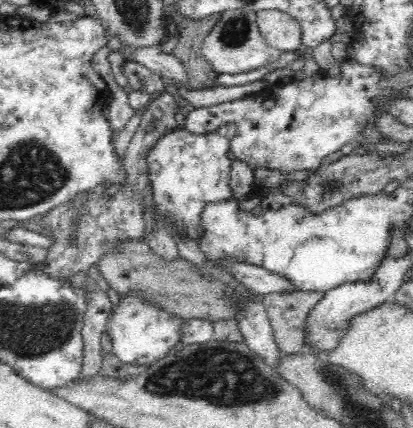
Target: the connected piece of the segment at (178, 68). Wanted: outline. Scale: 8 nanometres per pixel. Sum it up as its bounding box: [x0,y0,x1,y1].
[123,45,188,83]

